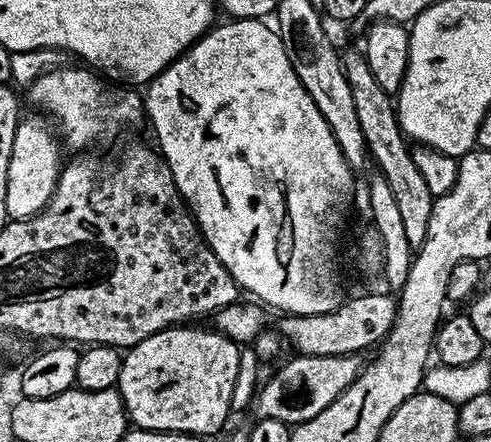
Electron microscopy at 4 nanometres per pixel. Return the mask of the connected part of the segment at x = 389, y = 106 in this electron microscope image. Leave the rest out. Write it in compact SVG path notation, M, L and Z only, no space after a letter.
M359 48L343 50L342 60L346 83L350 83L350 95L354 95L354 111L358 111L358 124L362 127L362 135L368 144L369 158L378 168L379 176L390 183L390 192L394 195L394 204L402 218L406 231L406 243L419 247L426 239L426 227L430 227L433 197L426 179L422 179L422 171L414 167L412 149L403 133L400 132L400 120L396 117L396 102L393 94L382 91L378 87L378 79L370 72L370 63L366 63L363 52Z

